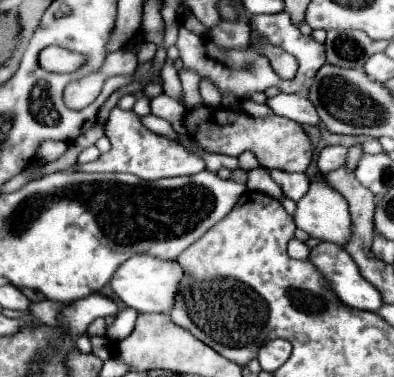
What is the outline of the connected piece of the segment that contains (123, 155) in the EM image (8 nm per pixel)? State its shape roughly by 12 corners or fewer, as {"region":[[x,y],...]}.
{"region":[[112,108],[112,150],[86,172],[144,180],[192,176],[204,160],[150,132],[134,110]]}

